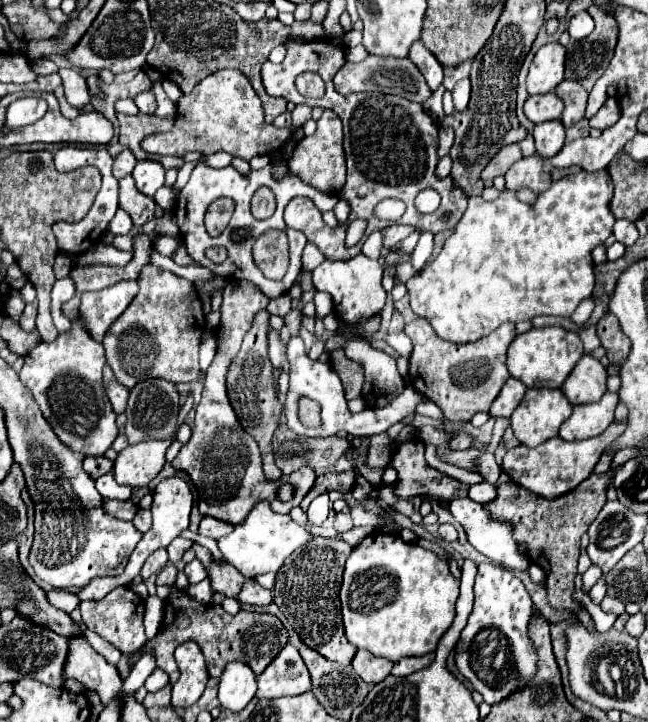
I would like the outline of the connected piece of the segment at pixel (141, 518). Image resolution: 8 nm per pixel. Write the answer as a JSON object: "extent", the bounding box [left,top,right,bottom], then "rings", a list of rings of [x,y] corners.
{"extent":[133,509,151,533],"rings":[[[139,509],[137,517],[133,519],[133,525],[141,531],[141,533],[147,533],[151,529],[151,511],[145,511],[145,509]]]}

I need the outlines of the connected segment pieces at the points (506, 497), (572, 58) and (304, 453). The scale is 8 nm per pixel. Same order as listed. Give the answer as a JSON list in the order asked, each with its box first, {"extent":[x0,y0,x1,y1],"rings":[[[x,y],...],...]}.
[{"extent":[485,475,609,611],"rings":[[[591,475],[585,479],[573,493],[565,493],[555,499],[539,497],[537,493],[523,489],[515,483],[505,483],[499,487],[499,493],[495,501],[485,505],[495,517],[503,517],[513,521],[515,533],[513,539],[517,543],[525,543],[529,547],[531,561],[541,565],[545,571],[545,589],[549,605],[559,611],[575,611],[581,609],[577,601],[573,601],[571,593],[575,591],[575,575],[577,575],[577,559],[579,559],[579,539],[583,533],[587,533],[589,525],[593,523],[593,517],[601,511],[601,505],[605,503],[605,489],[609,485],[609,477],[605,475]]]},{"extent":[565,5,617,91],"rings":[[[591,5],[589,9],[589,15],[593,17],[595,21],[595,29],[589,37],[581,39],[581,41],[573,41],[571,45],[567,45],[567,59],[565,59],[565,79],[571,79],[571,81],[577,81],[585,87],[585,91],[591,91],[595,81],[605,73],[611,57],[613,57],[613,51],[615,51],[615,45],[617,45],[617,21],[613,15],[609,15],[605,9],[601,9],[599,5]]]},{"extent":[273,423,351,475],"rings":[[[281,423],[273,435],[275,465],[285,475],[297,471],[305,463],[311,465],[317,475],[325,473],[349,449],[351,449],[351,443],[347,439],[341,439],[337,435],[323,437],[323,439],[301,437],[301,435],[295,435],[285,423]]]}]

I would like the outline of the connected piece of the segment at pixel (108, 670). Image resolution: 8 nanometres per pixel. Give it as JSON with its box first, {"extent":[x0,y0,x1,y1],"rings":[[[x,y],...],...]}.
{"extent":[63,635,121,705],"rings":[[[85,635],[69,639],[69,657],[65,661],[63,679],[77,679],[87,689],[97,691],[103,705],[107,705],[109,697],[115,697],[117,689],[121,689],[117,669],[103,661],[103,657],[87,643]]]}

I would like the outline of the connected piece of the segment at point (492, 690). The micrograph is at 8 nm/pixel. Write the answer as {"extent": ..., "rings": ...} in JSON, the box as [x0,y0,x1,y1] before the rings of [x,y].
{"extent":[455,563,537,705],"rings":[[[481,563],[473,585],[475,605],[467,627],[455,647],[455,663],[461,675],[483,695],[483,701],[493,705],[503,701],[513,689],[521,689],[535,673],[537,655],[527,637],[527,625],[533,615],[533,601],[521,579],[493,563]]]}

